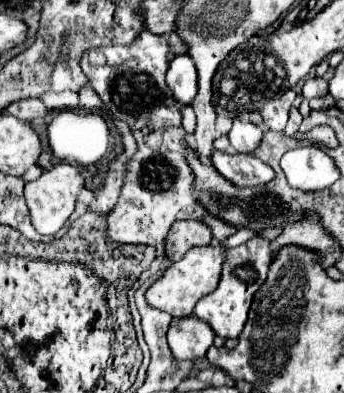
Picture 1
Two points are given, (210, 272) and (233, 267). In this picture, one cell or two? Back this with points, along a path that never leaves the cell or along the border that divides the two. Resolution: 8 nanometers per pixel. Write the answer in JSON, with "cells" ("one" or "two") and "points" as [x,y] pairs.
{"cells":"two","points":[[193,315],[194,308],[200,301],[200,298],[213,292],[220,283],[225,257],[227,257],[229,250]]}

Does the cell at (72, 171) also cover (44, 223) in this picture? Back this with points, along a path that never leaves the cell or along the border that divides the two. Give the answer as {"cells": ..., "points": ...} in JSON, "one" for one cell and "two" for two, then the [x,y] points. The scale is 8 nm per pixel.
{"cells":"one","points":[[54,194]]}

